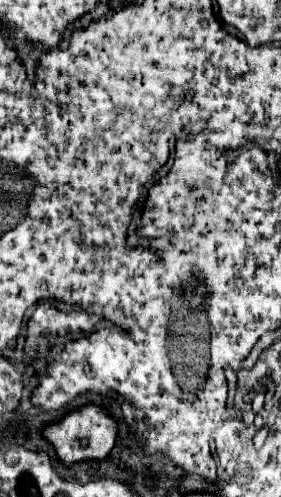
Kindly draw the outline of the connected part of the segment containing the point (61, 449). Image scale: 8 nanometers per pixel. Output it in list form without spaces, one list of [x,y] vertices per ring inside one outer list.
[[[86,404],[80,406],[72,412],[68,412],[62,420],[56,420],[52,424],[48,424],[44,428],[44,438],[50,440],[56,448],[58,458],[70,466],[74,462],[80,460],[100,460],[106,458],[116,442],[116,434],[118,434],[118,424],[114,422],[114,418],[110,416],[108,408],[102,408],[98,404]]]

